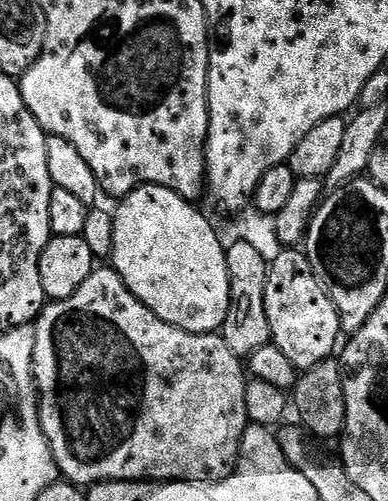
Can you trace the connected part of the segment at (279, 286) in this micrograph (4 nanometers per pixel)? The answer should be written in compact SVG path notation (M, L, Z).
M279 250L270 261L265 286L265 314L269 318L271 339L289 357L295 367L306 370L328 359L341 337L339 312L333 306L326 288L315 277L306 251Z

